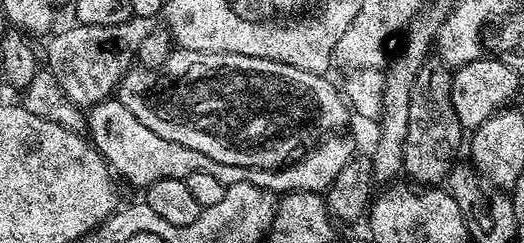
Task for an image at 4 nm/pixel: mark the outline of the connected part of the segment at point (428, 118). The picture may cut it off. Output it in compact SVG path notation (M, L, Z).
M426 58L411 86L407 106L407 138L401 163L404 175L421 186L444 185L458 159L457 147L460 144L462 147L463 144L459 114L455 114L455 106L451 102L452 85L453 72L446 68L444 62L436 58Z

